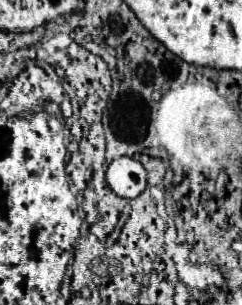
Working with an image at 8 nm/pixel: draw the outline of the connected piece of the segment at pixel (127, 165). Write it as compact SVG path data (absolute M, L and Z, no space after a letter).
M128 156L116 158L106 168L106 184L120 198L136 198L146 188L146 170Z

